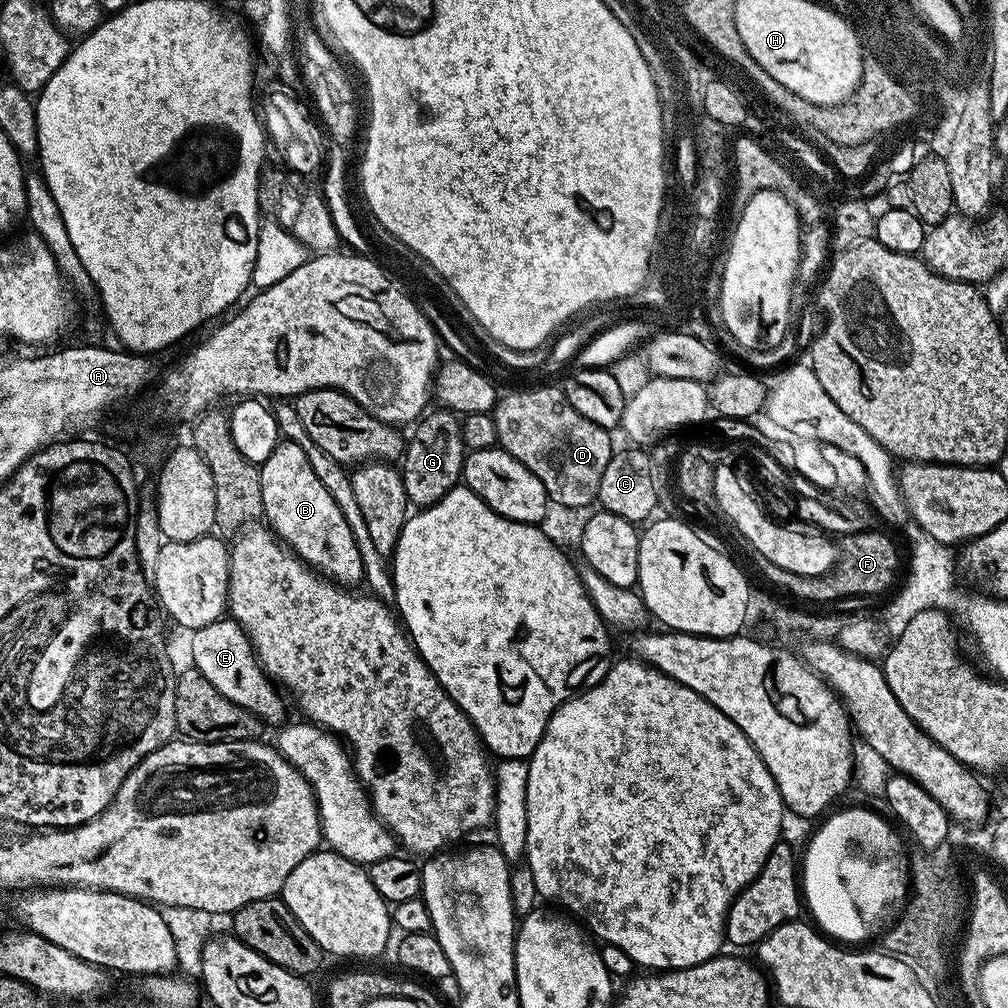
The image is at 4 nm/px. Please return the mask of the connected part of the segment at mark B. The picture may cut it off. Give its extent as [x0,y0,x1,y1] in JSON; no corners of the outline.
[259,442,364,586]

